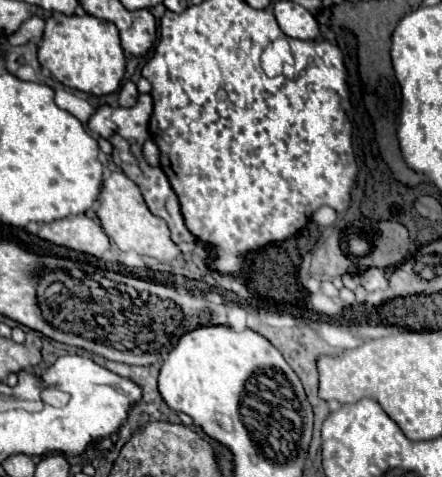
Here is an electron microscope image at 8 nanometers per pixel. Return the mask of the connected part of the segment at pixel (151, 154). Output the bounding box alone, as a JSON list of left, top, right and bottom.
[144,140,160,166]

